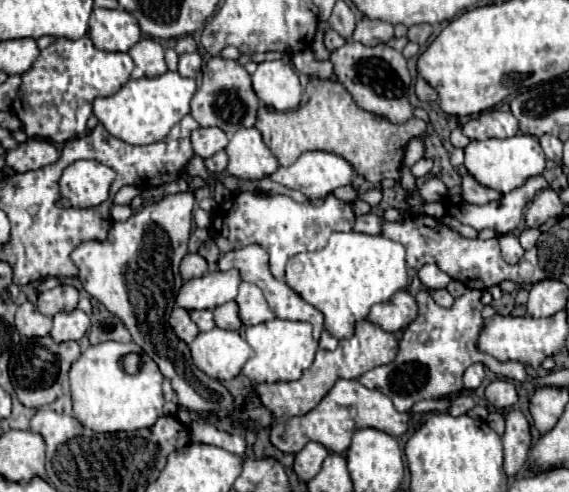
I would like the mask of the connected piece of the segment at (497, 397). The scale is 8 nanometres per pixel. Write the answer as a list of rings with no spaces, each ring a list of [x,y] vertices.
[[[495,380],[487,386],[485,398],[487,398],[489,406],[493,406],[495,410],[507,410],[517,402],[517,392],[515,392],[515,386],[511,382]]]

